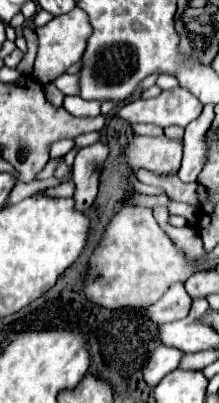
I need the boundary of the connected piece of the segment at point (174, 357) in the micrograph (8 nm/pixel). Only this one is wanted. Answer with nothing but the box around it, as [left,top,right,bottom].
[142,345,182,387]

